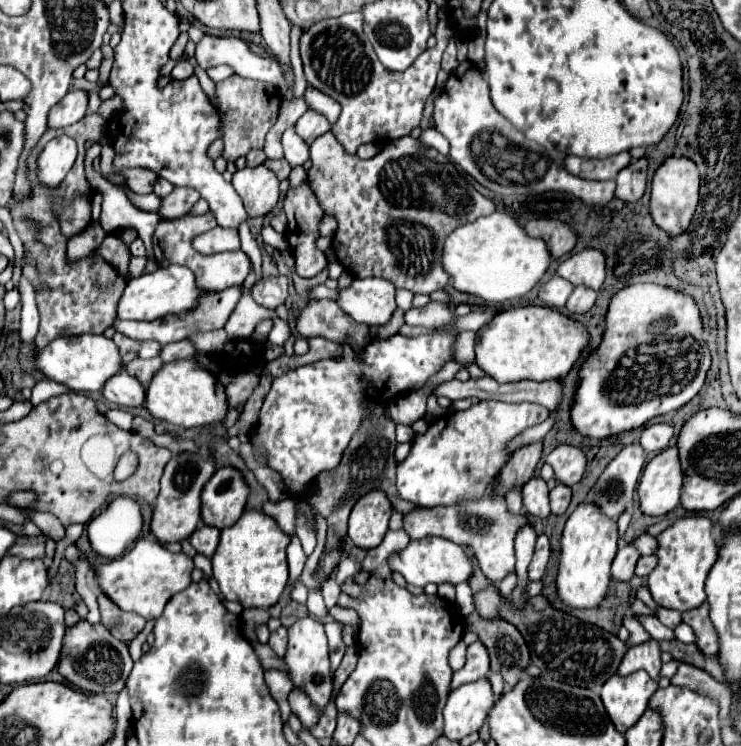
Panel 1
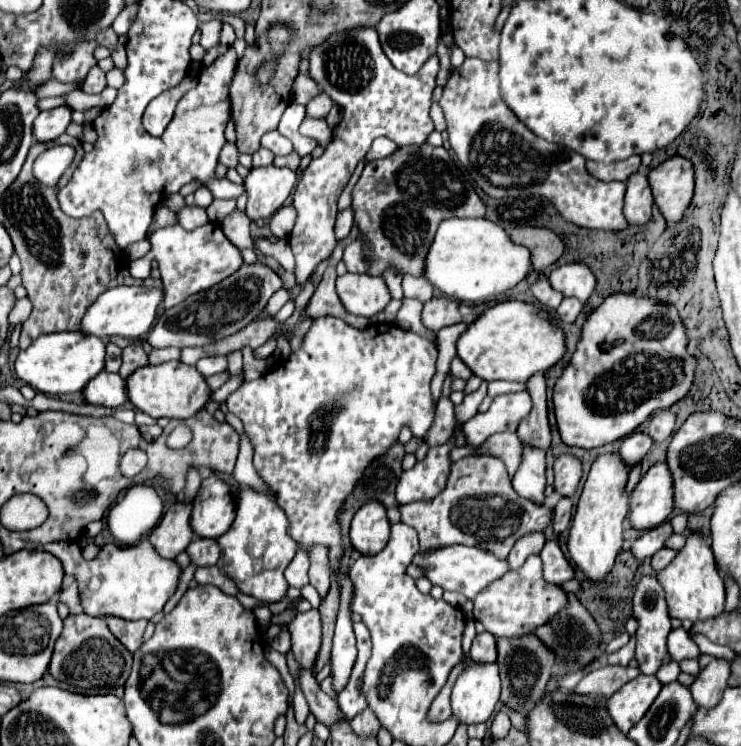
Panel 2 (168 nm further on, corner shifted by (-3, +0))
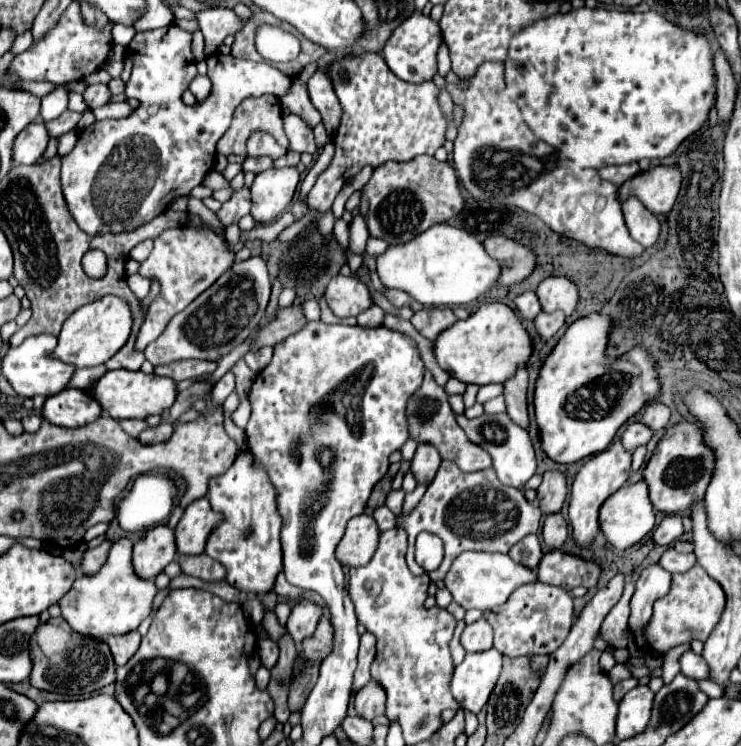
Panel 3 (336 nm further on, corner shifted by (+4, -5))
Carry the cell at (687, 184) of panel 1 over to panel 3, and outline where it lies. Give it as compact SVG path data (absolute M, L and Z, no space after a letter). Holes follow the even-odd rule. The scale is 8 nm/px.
M659 165L623 183L619 187L619 199L635 195L651 213L667 215L675 205L679 187L681 187L681 171L677 167Z

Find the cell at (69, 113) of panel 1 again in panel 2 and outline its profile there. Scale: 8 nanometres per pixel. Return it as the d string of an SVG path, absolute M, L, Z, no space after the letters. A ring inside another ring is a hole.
M70 108L44 110L34 120L32 134L34 134L36 142L50 142L50 140L56 140L60 134L64 134L70 122L72 122Z

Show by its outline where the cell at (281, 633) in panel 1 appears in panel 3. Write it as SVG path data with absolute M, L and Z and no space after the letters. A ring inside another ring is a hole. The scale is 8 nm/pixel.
M261 639L259 641L259 657L261 657L261 663L271 669L275 663L277 663L277 657L279 657L279 647L271 641L271 639Z

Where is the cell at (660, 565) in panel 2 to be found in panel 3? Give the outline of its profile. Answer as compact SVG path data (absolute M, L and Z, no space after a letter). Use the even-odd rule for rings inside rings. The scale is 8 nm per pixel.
M669 547L661 559L659 559L659 565L669 571L669 573L683 573L687 571L689 567L693 567L697 563L695 555L693 553L677 553L673 547Z

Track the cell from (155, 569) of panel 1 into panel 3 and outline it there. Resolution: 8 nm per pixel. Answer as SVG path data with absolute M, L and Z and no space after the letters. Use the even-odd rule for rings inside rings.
M119 539L109 549L105 565L95 575L79 575L67 595L59 601L65 621L73 631L97 639L107 635L123 635L139 627L139 623L151 615L153 599L157 595L157 585L151 579L139 579L131 567L133 543L129 539Z

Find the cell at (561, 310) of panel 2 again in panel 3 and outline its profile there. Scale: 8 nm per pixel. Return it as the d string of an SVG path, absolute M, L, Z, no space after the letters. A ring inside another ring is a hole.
M541 311L537 317L535 317L535 327L537 327L537 333L545 339L551 339L565 323L565 315L563 311L553 311L553 313L545 313Z

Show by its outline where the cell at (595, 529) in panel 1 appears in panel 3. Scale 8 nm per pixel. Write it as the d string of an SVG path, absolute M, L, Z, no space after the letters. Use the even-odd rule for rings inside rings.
M615 439L609 449L593 455L587 459L587 463L579 469L573 487L571 487L571 499L569 499L569 521L573 527L573 541L575 545L589 549L595 541L595 537L601 533L599 527L599 507L605 503L607 497L611 497L617 489L621 489L631 473L631 453L627 453L621 445L621 439Z

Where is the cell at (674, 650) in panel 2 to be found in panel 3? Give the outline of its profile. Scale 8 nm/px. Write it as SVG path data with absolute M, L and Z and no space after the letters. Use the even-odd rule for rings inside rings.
M687 651L681 655L679 667L681 667L681 673L691 679L707 679L707 675L709 675L709 667L707 667L705 659L693 651Z

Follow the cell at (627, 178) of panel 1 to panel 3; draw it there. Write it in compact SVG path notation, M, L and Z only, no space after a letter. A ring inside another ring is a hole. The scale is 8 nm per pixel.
M629 197L621 203L623 207L623 217L625 217L625 225L631 233L631 237L635 241L639 241L643 247L651 247L657 243L661 225L657 221L657 217L645 209L645 205L637 199L637 197Z

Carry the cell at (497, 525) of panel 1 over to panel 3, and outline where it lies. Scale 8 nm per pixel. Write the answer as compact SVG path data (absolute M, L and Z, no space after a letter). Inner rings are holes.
M443 461L433 483L427 487L423 499L409 515L397 515L397 527L403 527L409 535L407 565L413 575L423 575L425 569L413 559L413 543L421 531L437 535L445 545L445 557L439 569L429 573L431 581L439 581L449 571L451 561L463 551L491 551L507 553L525 535L537 533L541 521L541 509L525 499L525 495L513 487L499 483L495 469L483 469L475 473L459 471L451 461Z

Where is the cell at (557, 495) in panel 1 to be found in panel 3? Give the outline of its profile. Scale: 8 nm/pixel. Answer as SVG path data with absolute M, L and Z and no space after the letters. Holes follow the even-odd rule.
M551 513L543 523L543 541L551 549L559 549L567 539L567 523L561 513Z

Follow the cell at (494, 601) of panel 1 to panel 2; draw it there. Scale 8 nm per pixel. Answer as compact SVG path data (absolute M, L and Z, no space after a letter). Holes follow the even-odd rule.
M530 556L522 568L502 576L498 582L494 582L494 586L490 586L490 590L484 590L476 598L474 618L480 620L484 628L498 638L500 636L514 638L514 636L534 634L538 626L544 626L554 616L558 616L558 612L564 610L566 604L568 604L568 594L560 586L544 580L540 556Z

